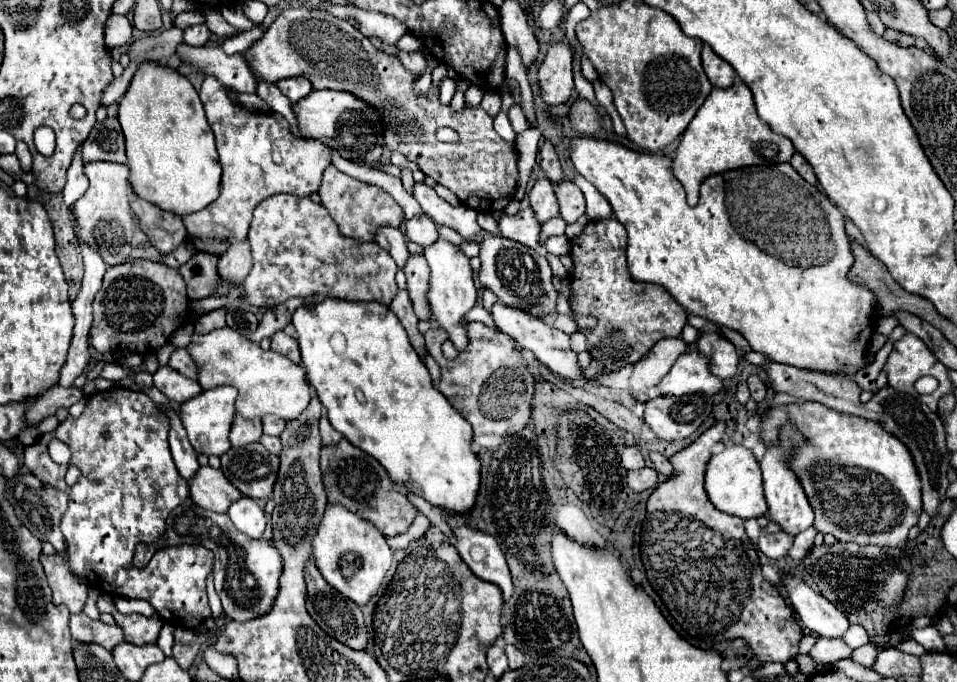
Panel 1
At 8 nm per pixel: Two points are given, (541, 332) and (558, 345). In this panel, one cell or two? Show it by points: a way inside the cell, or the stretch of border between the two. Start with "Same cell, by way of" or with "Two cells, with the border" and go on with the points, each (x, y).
Same cell, by way of (549, 341)

